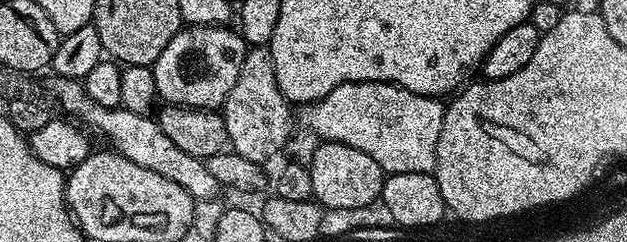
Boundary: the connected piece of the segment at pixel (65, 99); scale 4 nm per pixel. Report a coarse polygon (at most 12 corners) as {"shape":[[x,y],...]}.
{"shape":[[60,76],[51,96],[114,151],[169,178],[194,201],[221,186],[206,163],[162,133],[158,119],[100,106]]}

